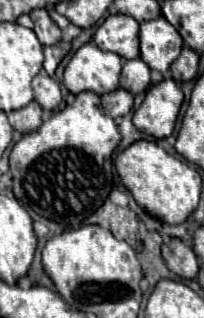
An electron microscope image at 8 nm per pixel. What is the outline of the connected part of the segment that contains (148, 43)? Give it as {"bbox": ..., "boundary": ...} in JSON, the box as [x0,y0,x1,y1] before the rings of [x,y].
{"bbox":[140,17,182,73],"boundary":[[[164,17],[140,23],[140,57],[150,69],[166,73],[180,51],[182,37]]]}

